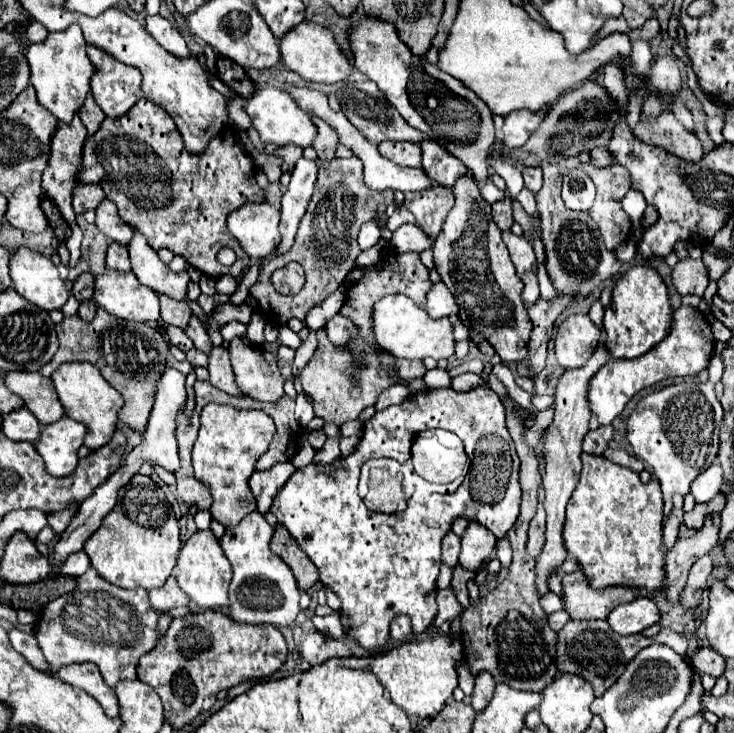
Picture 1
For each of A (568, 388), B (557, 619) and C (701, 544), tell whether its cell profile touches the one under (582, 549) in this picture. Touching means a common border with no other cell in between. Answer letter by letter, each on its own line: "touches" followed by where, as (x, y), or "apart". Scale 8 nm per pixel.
A: touches (569, 502)
B: apart
C: touches (665, 571)

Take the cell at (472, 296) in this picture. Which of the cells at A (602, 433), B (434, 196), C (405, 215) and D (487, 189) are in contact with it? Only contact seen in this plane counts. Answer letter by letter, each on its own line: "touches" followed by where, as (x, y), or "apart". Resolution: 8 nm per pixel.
A: apart
B: touches (447, 213)
C: apart
D: touches (482, 196)

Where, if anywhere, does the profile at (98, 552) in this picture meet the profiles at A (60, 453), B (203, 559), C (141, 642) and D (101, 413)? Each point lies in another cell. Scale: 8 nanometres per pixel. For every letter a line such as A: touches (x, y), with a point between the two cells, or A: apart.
A: apart
B: touches (176, 558)
C: touches (118, 586)
D: apart

